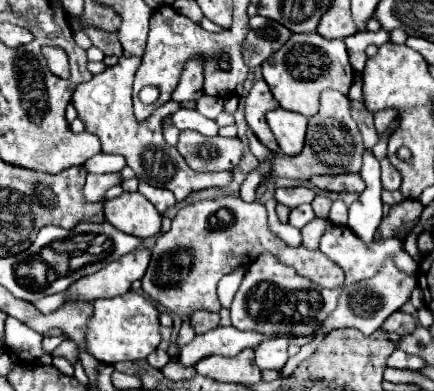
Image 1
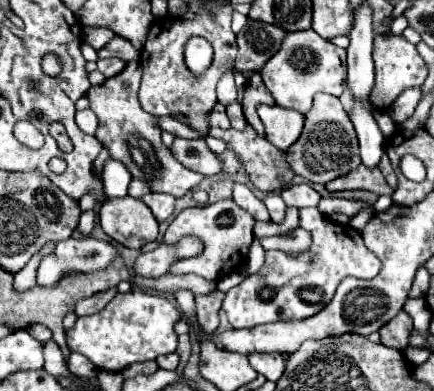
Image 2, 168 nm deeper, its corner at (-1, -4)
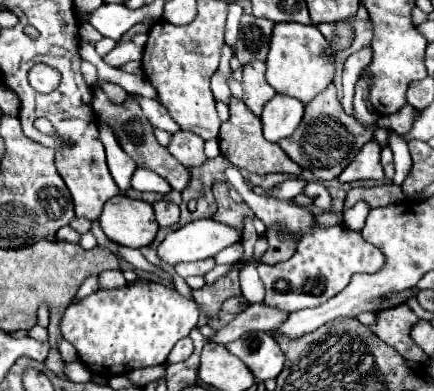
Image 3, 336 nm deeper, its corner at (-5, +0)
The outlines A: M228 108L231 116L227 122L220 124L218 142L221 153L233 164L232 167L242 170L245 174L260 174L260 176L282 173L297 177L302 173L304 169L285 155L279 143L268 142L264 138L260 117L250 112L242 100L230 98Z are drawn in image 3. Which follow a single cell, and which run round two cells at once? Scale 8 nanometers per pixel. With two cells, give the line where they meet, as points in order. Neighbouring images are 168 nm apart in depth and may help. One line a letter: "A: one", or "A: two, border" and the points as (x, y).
A: one

